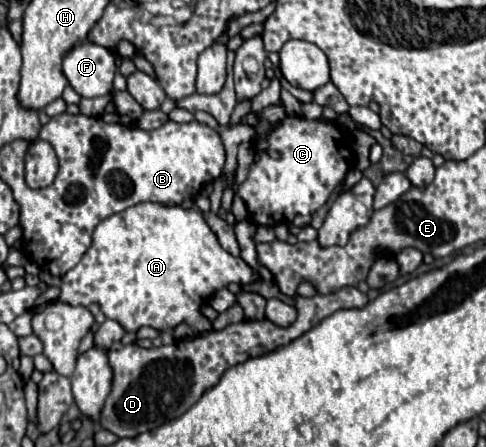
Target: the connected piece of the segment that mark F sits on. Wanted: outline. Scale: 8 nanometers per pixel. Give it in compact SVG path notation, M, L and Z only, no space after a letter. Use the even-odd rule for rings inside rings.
M82 43L64 57L62 73L80 97L100 97L112 91L116 61L108 49Z

